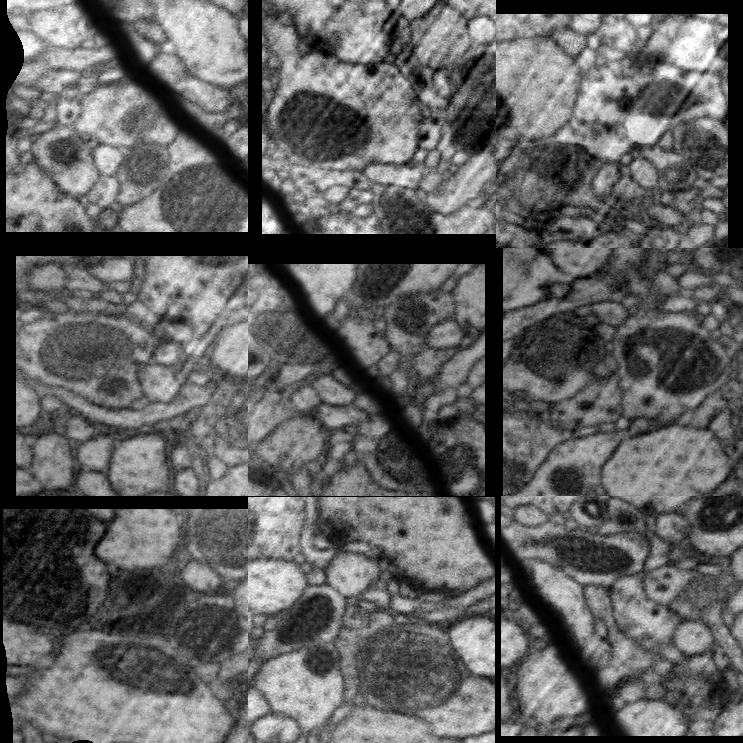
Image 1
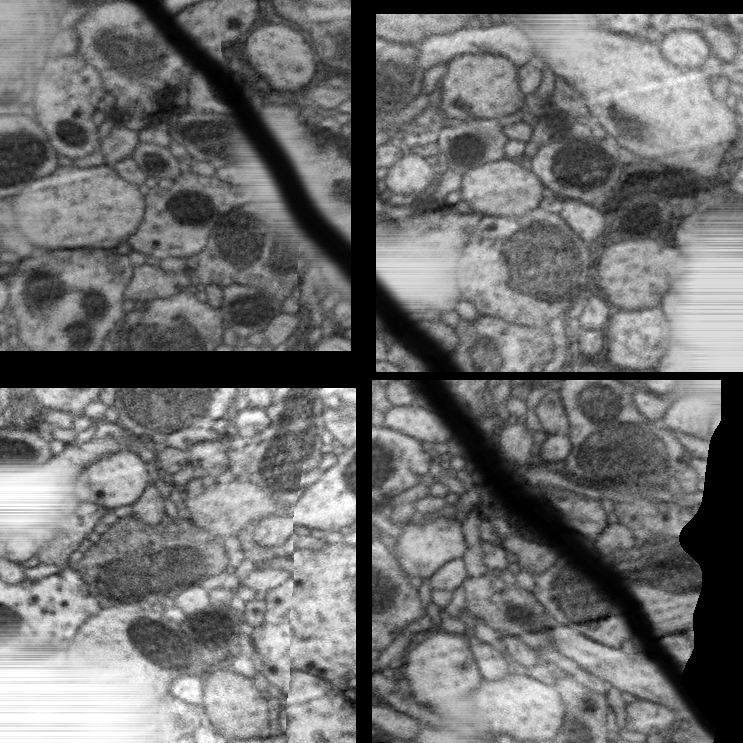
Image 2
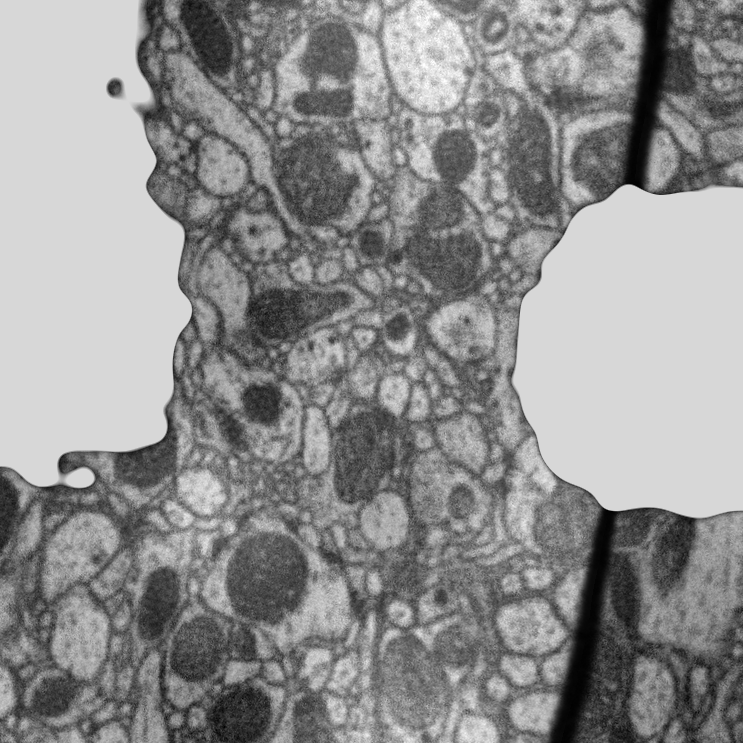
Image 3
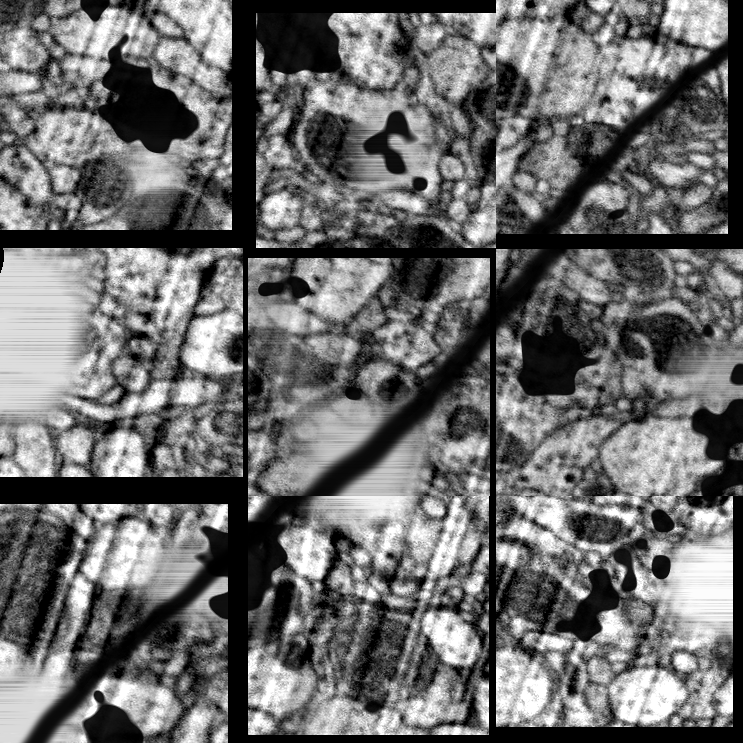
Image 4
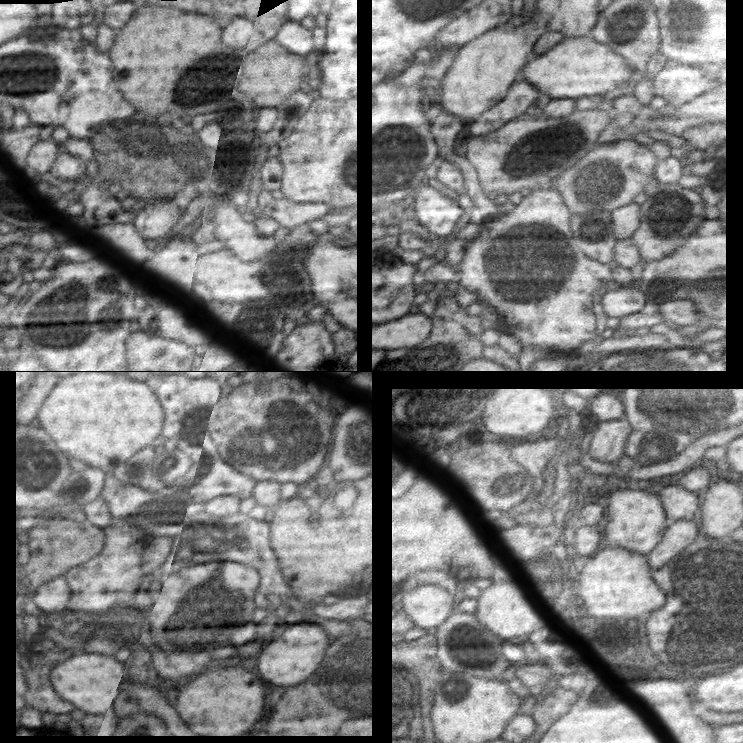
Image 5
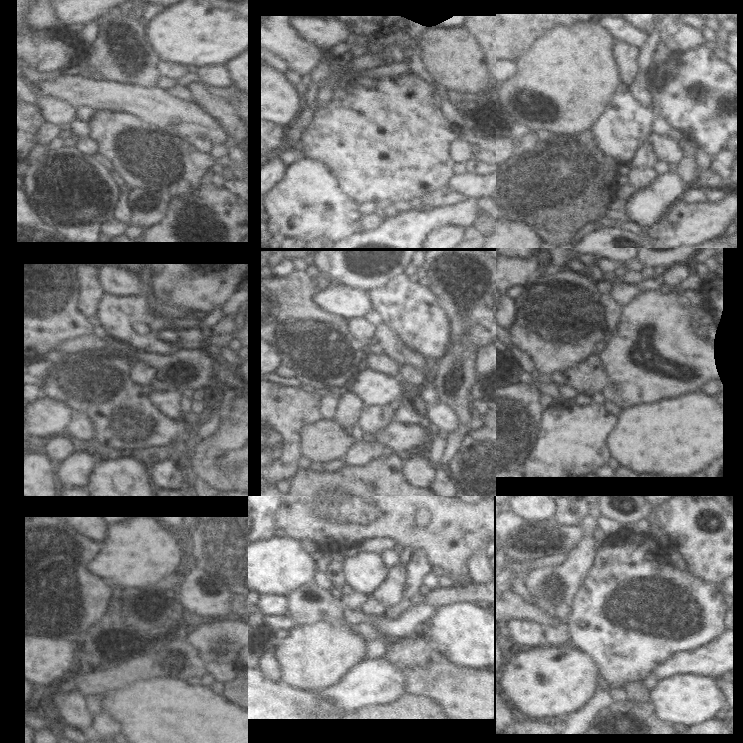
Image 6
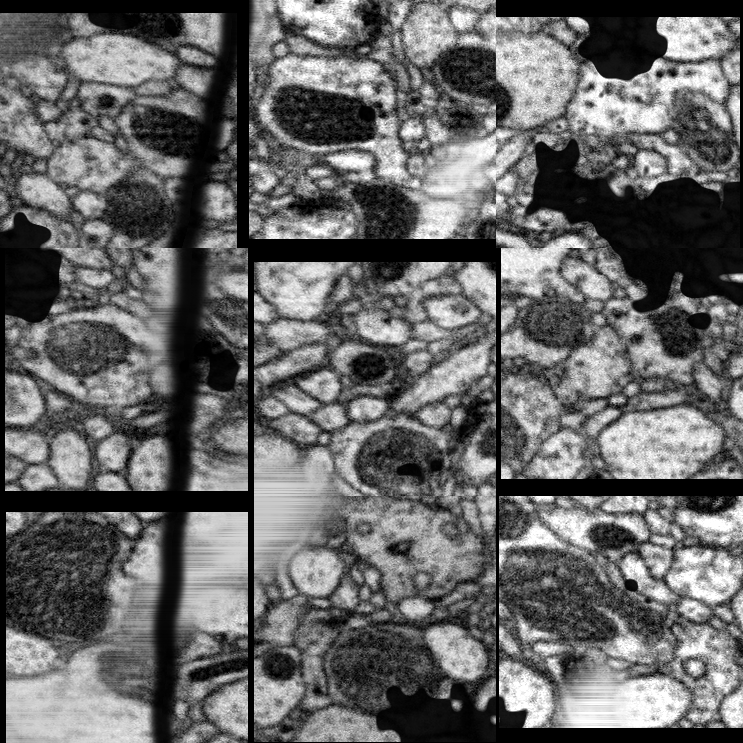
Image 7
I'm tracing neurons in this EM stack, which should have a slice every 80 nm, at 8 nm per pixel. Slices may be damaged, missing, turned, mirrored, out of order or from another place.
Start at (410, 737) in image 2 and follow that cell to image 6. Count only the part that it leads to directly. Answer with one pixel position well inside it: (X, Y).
(325, 32)

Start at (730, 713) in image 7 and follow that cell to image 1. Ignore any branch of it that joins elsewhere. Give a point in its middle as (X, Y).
(740, 718)

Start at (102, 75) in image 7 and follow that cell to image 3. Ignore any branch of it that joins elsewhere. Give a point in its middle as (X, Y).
(80, 642)

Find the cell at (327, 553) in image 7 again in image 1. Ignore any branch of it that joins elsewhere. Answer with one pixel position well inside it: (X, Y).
(352, 574)

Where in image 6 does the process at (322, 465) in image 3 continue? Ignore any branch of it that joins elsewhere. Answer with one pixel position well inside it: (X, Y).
(348, 303)

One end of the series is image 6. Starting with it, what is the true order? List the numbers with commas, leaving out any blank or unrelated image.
6, 2, 3, 5, 1, 4, 7

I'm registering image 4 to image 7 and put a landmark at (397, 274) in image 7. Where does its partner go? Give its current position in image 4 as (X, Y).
(424, 294)

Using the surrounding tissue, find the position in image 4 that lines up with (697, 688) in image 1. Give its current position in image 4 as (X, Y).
(702, 655)

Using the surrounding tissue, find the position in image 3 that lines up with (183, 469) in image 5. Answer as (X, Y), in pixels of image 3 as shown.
(493, 135)

